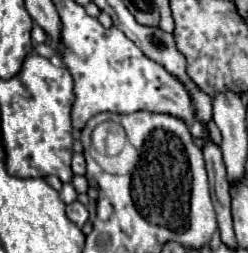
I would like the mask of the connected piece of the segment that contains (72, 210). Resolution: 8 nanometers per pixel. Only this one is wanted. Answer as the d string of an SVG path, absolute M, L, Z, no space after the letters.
M73 201L67 205L67 217L77 225L77 227L83 227L83 223L87 221L89 217L89 211L85 209L85 205L81 205L79 201Z

